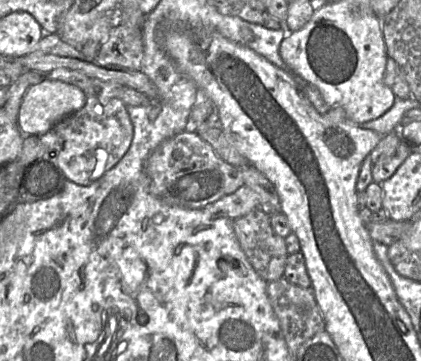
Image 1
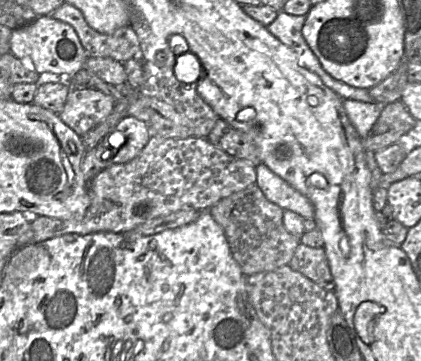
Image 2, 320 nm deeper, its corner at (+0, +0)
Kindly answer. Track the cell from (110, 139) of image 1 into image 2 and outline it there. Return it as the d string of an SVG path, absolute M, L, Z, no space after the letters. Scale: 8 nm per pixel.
M133 116L122 118L114 129L124 136L124 143L119 147L112 147L108 141L102 139L95 147L95 155L101 161L101 169L113 164L127 163L135 158L148 143L151 130L148 124Z

